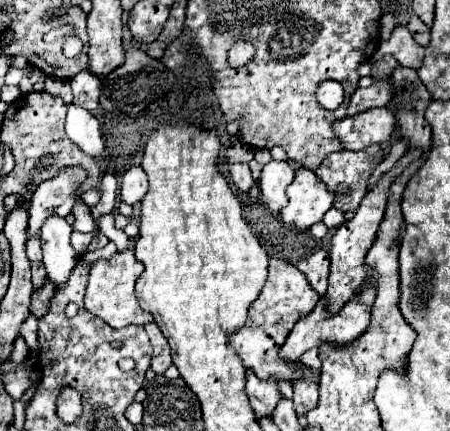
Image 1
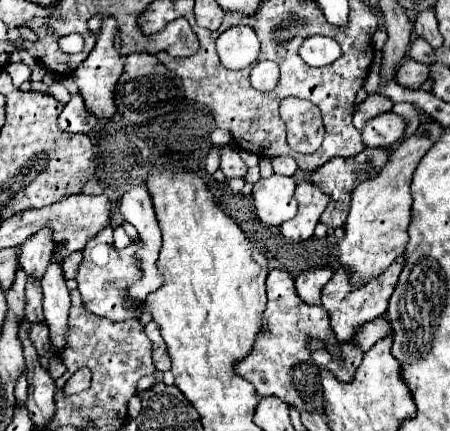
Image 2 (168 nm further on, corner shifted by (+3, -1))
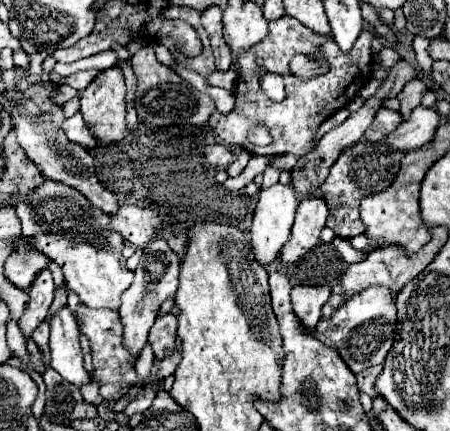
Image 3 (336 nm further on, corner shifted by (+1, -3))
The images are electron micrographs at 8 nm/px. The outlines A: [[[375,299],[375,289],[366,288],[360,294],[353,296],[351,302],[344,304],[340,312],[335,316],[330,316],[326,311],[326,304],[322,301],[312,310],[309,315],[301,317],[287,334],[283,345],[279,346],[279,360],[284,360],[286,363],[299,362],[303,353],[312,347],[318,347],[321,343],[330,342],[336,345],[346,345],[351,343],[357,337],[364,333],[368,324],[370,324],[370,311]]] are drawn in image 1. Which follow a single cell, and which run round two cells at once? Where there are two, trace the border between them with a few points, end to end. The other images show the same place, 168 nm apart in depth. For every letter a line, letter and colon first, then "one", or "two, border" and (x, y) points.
A: one

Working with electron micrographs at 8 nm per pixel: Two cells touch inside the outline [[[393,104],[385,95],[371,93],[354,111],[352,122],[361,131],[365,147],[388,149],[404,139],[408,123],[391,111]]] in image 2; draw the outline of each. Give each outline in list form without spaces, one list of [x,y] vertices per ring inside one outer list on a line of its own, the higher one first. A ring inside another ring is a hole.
[[[379,92],[368,94],[365,101],[353,113],[352,122],[356,130],[363,131],[372,118],[391,111],[393,104],[392,100],[389,100],[389,98]]]
[[[392,111],[372,118],[361,131],[365,147],[388,149],[404,139],[407,124],[402,115]]]

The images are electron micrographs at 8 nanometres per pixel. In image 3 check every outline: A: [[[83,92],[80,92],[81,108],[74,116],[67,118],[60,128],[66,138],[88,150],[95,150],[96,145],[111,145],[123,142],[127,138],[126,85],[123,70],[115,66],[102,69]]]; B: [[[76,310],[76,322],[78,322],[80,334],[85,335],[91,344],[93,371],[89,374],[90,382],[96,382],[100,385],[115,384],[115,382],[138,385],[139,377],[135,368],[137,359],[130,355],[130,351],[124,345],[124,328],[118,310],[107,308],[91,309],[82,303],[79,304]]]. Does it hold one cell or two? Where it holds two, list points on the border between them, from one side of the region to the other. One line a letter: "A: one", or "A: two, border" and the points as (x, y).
A: two, border (80, 111), (82, 119), (99, 143)
B: one

